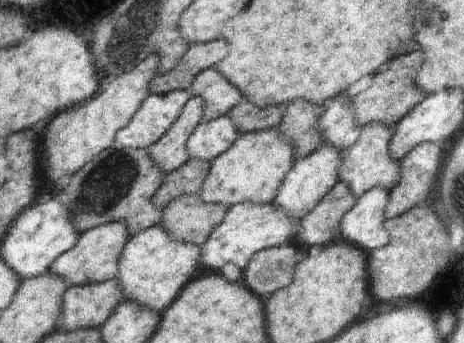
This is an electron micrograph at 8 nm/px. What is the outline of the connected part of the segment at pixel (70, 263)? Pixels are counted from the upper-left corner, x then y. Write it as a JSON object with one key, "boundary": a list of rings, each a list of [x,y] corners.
{"boundary":[[[126,220],[111,221],[86,230],[80,234],[79,241],[74,248],[70,248],[54,261],[50,271],[60,274],[74,286],[111,280],[119,273],[119,262],[128,241],[130,241],[129,225]]]}

